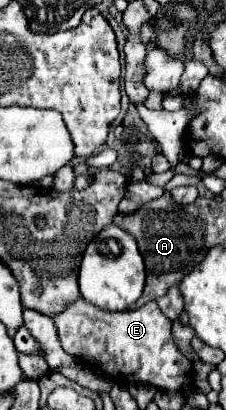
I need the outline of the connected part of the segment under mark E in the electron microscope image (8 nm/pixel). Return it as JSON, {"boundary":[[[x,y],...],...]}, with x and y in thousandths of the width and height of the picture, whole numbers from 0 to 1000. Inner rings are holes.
{"boundary":[[[345,727],[274,761],[230,771],[257,829],[292,863],[425,893],[522,937],[637,932],[708,951],[814,951],[850,932],[850,883],[796,863],[752,820],[761,785],[708,761],[699,741],[646,737],[611,756],[487,761],[398,746]]]}

